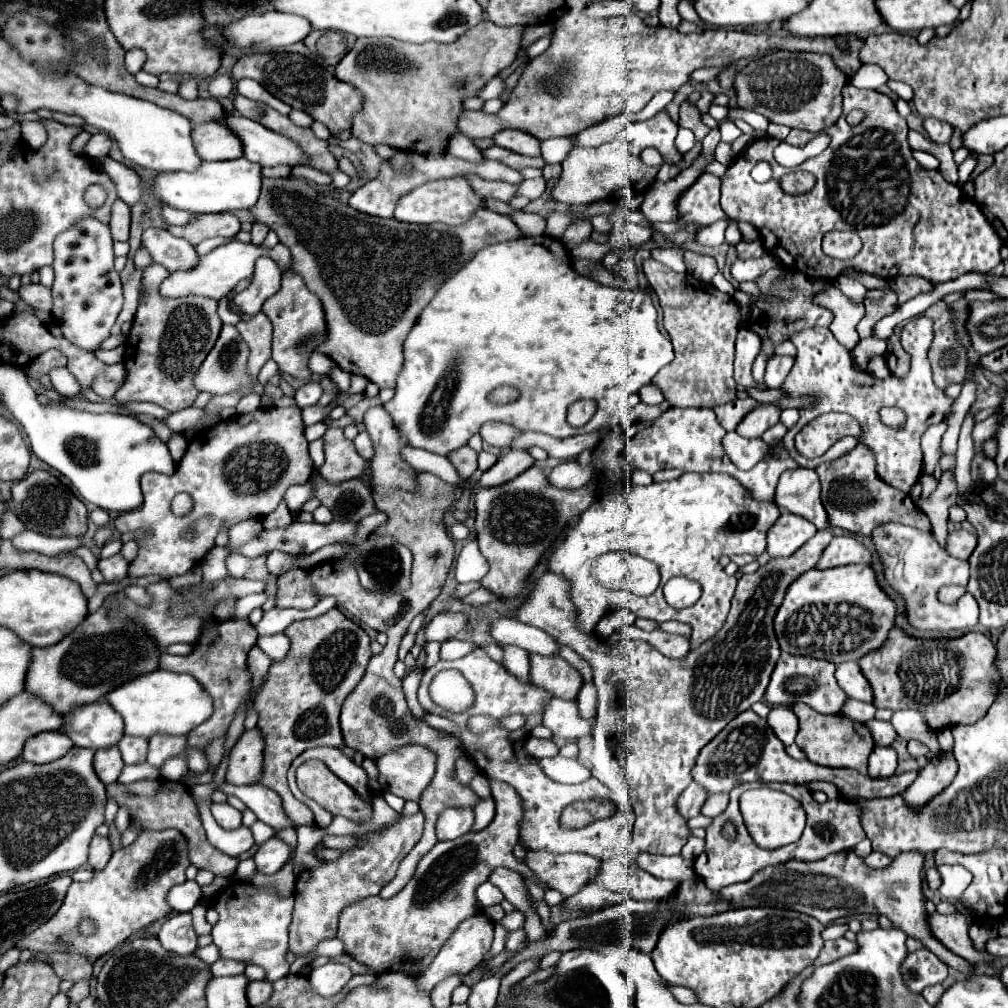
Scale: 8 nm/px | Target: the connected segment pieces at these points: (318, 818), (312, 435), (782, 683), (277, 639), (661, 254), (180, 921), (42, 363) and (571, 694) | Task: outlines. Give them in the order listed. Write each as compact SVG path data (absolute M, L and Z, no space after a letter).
M293 788L293 792L295 792L295 796L297 796L301 802L305 802L305 804L313 810L313 814L315 814L315 824L317 824L319 828L327 828L327 826L329 826L329 812L325 812L325 808L321 808L317 802L313 802L313 800L307 798L307 796L303 796L303 794L297 792L295 788Z
M317 422L317 424L313 424L313 426L307 426L307 428L305 428L305 438L307 438L309 442L313 442L313 440L321 438L327 428L329 428L329 426L327 426L325 422Z
M781 652L781 658L773 670L769 688L765 692L767 704L791 706L793 702L801 700L821 714L837 714L837 712L841 712L841 704L849 696L839 688L833 674L835 674L835 664L829 664L827 660L813 660L807 656L793 656L793 654Z
M285 632L263 636L257 640L257 646L271 658L271 662L281 662L281 658L285 658L289 652L289 636L285 636Z
M651 246L649 254L653 260L669 266L675 272L685 272L685 264L683 264L683 252L687 248L685 246L669 246L669 248L659 248L659 246Z
M191 912L175 914L167 918L159 932L159 940L165 950L175 954L189 954L197 948L197 934L193 930Z
M49 350L49 352L41 354L39 358L35 358L33 364L29 364L25 368L25 374L31 380L39 380L43 374L49 374L53 368L61 368L65 364L67 364L67 360L59 350Z
M529 654L529 660L533 684L539 684L555 698L577 700L577 694L583 686L583 678L569 662L565 662L561 656L545 658L537 654Z

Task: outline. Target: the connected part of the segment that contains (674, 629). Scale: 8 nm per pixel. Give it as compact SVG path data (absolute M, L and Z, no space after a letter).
M665 622L663 624L663 630L671 632L671 634L681 634L681 636L691 636L691 626L689 624L683 624L683 622Z

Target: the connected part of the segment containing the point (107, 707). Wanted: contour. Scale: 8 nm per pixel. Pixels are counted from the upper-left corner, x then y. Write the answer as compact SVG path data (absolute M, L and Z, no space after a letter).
M103 700L75 708L71 722L59 730L67 734L77 748L107 750L119 744L123 736L123 720L113 706Z

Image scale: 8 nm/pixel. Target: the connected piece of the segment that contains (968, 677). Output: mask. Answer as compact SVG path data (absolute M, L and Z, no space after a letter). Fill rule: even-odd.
M893 628L887 642L859 660L875 696L875 708L919 710L925 716L939 716L939 726L973 724L983 718L997 696L995 644L981 632L967 632L959 638L923 640L911 638ZM903 664L903 680L899 668Z

